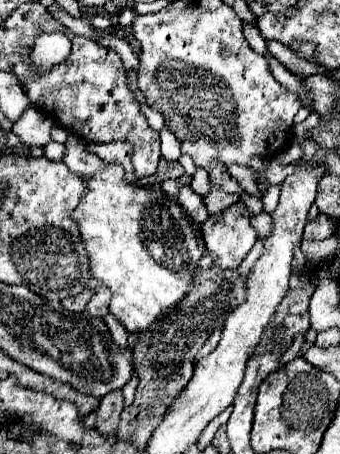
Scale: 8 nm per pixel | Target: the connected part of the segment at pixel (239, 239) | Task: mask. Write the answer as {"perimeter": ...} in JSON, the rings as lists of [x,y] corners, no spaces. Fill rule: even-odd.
{"perimeter":[[[244,202],[226,208],[224,214],[208,216],[202,224],[202,238],[206,248],[216,254],[218,268],[236,268],[258,240]]]}

